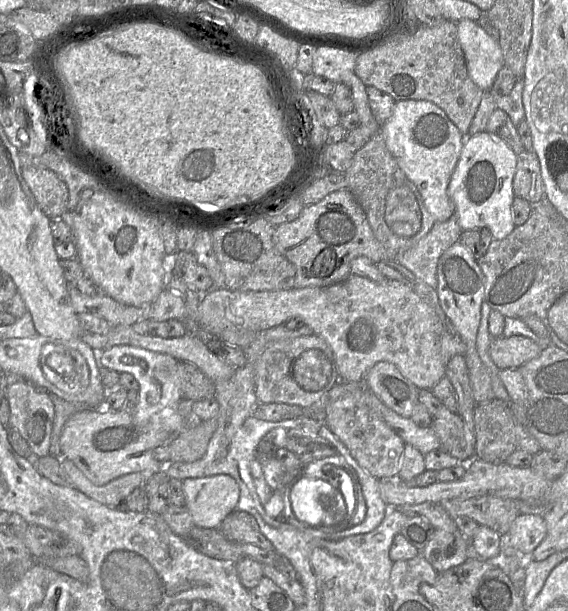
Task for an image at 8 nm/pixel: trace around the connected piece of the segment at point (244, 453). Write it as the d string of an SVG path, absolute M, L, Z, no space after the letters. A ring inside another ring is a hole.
M253 415L245 420L231 441L232 454L236 460L240 477L247 486L257 511L261 514L261 518L265 523L277 522L266 514L255 490L254 476L261 474L260 468L255 461L256 451L262 450L265 452L267 448L267 446L258 446L258 443L267 432L273 433L272 436L275 438L281 437L288 442L293 441L292 436L286 436L285 432L274 432L276 430L291 429L290 427L278 427L273 425L274 423L285 423L285 421L264 421Z

